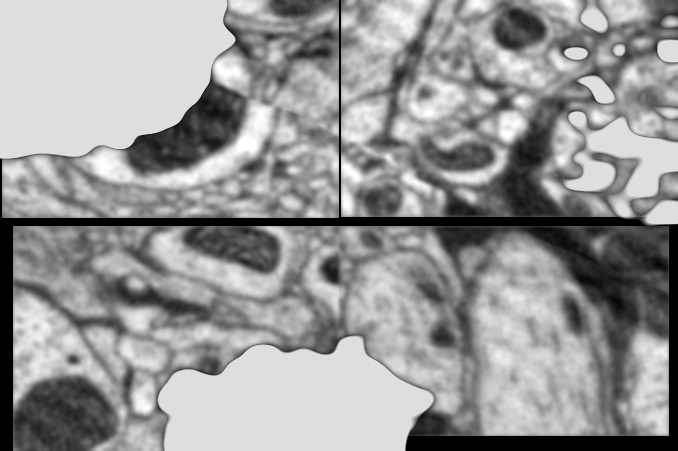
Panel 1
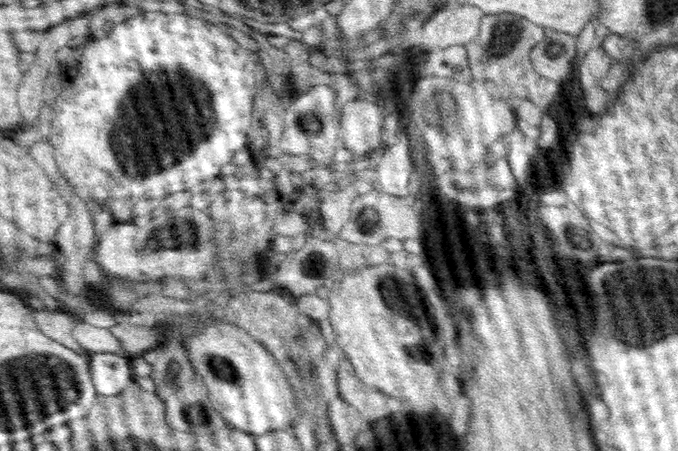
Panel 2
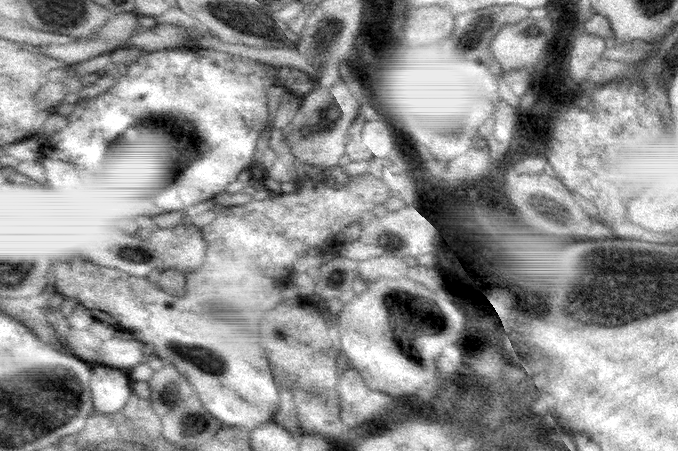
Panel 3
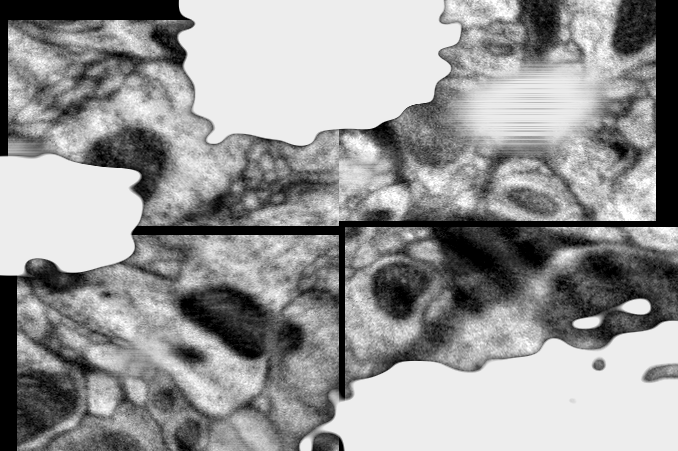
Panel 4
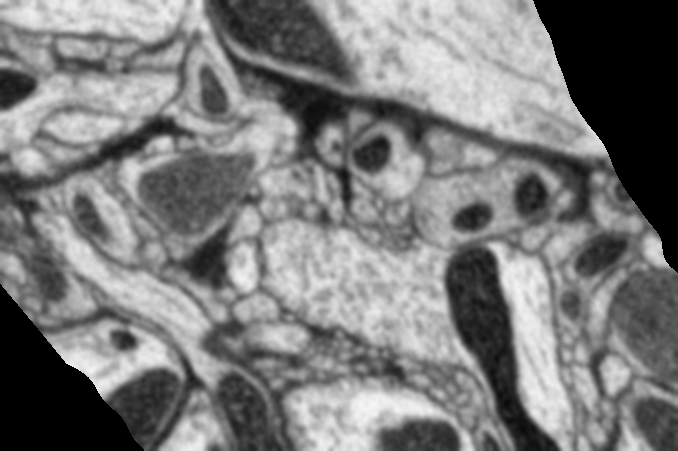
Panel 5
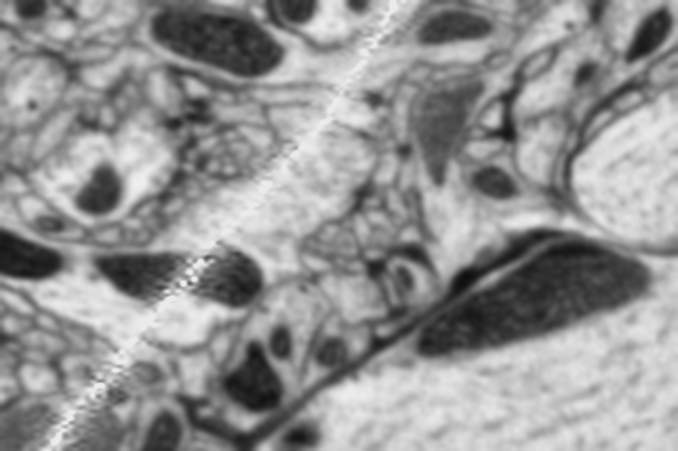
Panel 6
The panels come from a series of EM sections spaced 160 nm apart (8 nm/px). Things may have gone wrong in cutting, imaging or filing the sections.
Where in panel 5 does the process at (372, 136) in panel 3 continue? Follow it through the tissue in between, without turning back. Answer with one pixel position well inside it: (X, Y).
(243, 272)

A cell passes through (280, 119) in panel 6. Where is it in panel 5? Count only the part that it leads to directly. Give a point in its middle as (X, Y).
(259, 307)

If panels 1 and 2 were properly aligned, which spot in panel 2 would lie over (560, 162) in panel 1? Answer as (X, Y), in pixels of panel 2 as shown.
(577, 196)

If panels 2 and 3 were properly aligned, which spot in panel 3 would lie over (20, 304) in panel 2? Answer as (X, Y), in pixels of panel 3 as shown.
(31, 311)

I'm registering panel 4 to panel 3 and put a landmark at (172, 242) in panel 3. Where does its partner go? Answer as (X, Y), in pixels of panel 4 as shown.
(178, 246)

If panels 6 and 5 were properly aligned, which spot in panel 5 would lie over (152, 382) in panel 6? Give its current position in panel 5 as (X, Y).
(576, 295)

